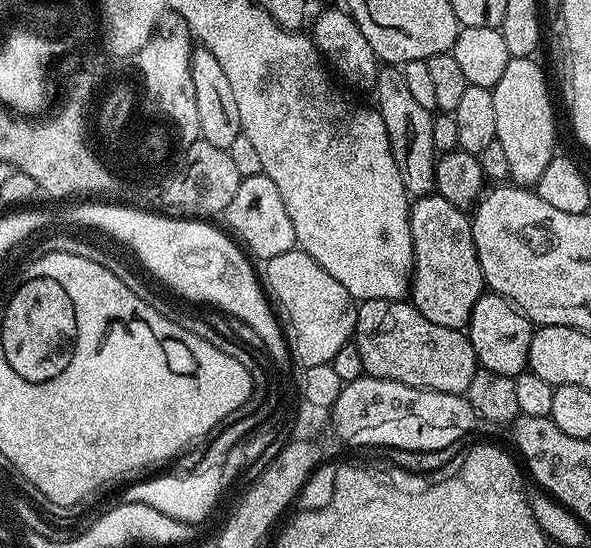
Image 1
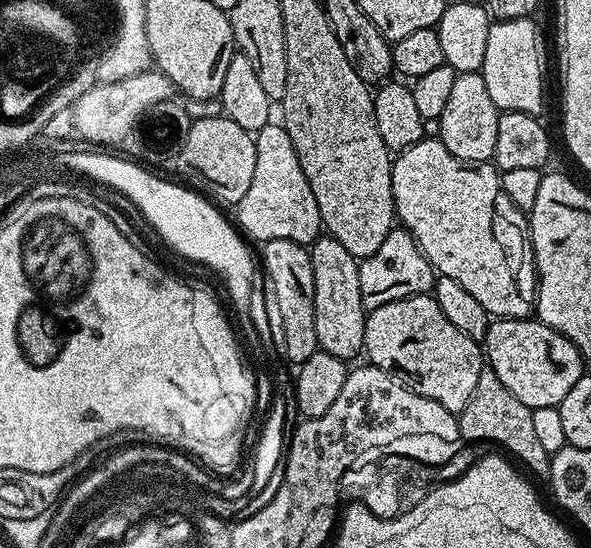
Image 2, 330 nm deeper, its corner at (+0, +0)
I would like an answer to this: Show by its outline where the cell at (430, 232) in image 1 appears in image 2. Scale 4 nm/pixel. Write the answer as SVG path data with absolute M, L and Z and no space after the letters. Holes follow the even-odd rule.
M402 226L393 227L392 232L386 234L382 244L378 246L378 250L374 250L374 254L363 257L359 265L358 290L362 290L362 306L366 310L407 296L423 296L431 293L437 278L432 264L416 245L416 239Z

